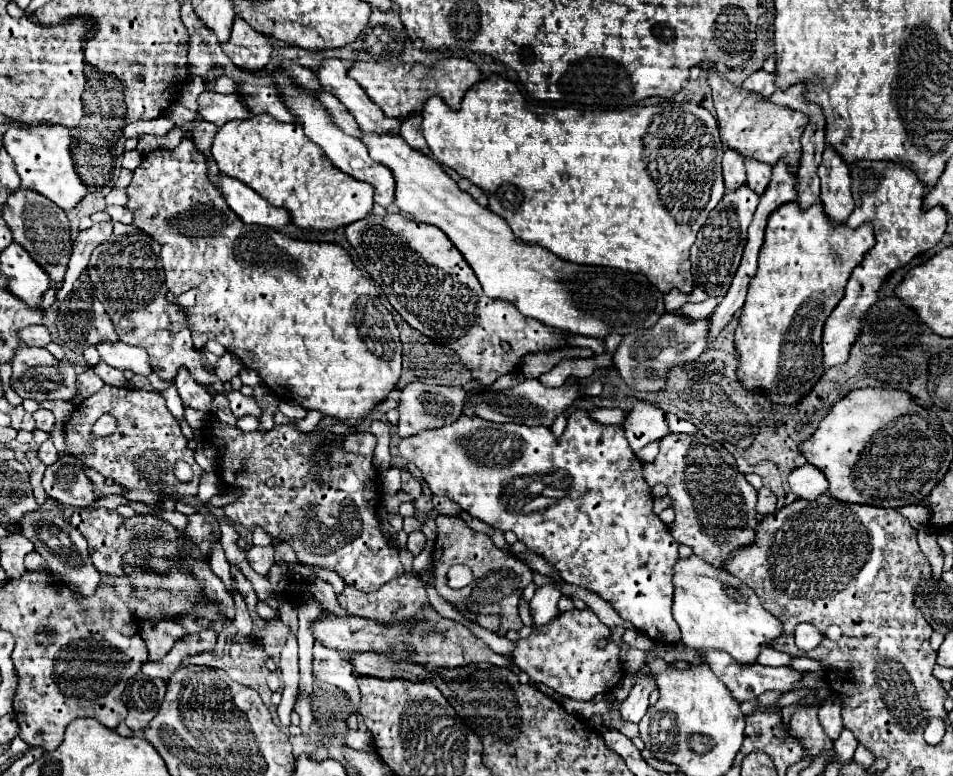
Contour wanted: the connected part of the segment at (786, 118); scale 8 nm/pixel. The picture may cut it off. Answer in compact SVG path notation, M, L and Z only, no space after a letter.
M709 73L709 87L713 89L713 103L715 103L715 111L717 111L717 123L719 123L719 133L721 133L721 141L725 143L725 147L737 151L741 157L749 157L767 165L775 165L781 159L785 159L785 165L789 167L791 173L797 171L799 167L799 159L801 159L801 143L799 137L805 129L805 125L809 123L805 113L797 113L793 109L787 107L779 107L771 101L763 101L759 99L759 95L743 89L743 87L735 87L733 83L729 83L727 79Z

